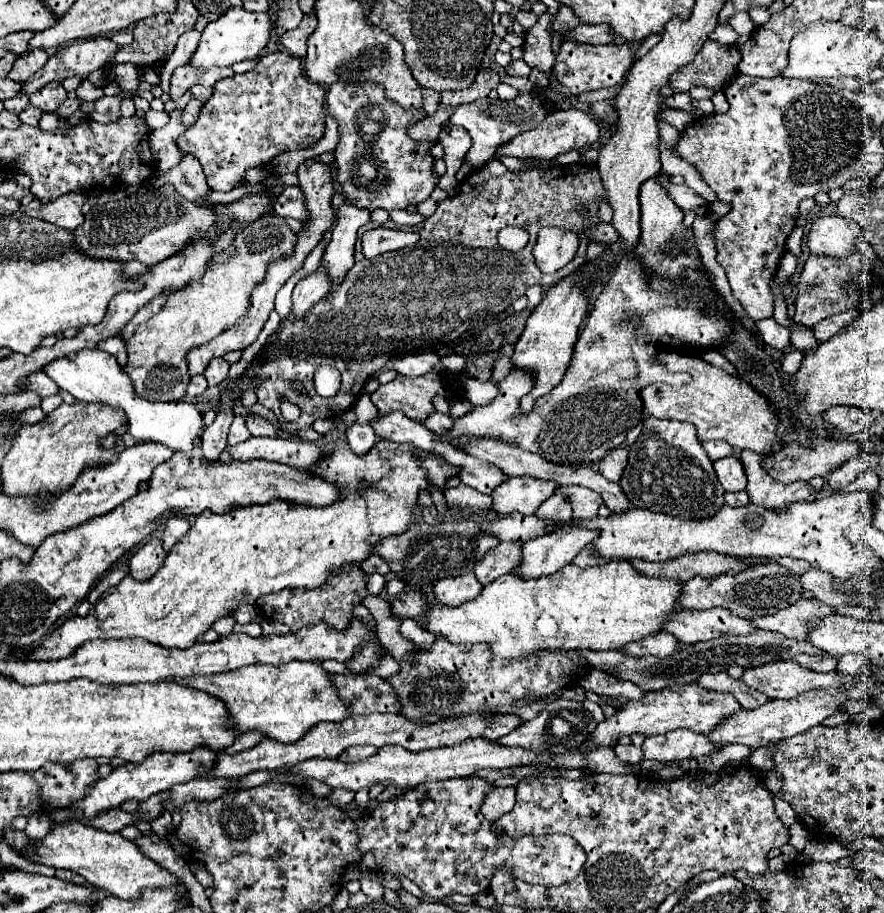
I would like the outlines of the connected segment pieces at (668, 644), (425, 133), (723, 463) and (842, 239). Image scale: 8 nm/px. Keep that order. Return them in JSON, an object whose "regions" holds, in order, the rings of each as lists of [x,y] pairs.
{"regions":[[[[657,632],[657,636],[649,636],[649,640],[637,640],[637,644],[625,644],[625,654],[629,656],[647,656],[647,654],[653,654],[653,656],[659,656],[659,658],[665,658],[669,654],[673,654],[677,650],[679,642],[673,640],[671,634],[667,632]]],[[[437,108],[437,112],[429,118],[425,118],[423,122],[411,126],[409,130],[409,136],[413,140],[437,140],[439,138],[439,132],[441,132],[441,126],[447,124],[451,116],[451,110],[443,110],[443,108]]],[[[737,454],[721,458],[713,466],[715,466],[717,478],[719,478],[721,486],[725,488],[725,492],[745,490],[747,478],[745,478],[745,470],[743,470],[743,464],[741,464],[741,460],[739,460]]],[[[819,216],[809,222],[807,246],[811,254],[825,254],[835,258],[847,258],[857,250],[855,242],[861,234],[861,226],[841,216]]]]}

